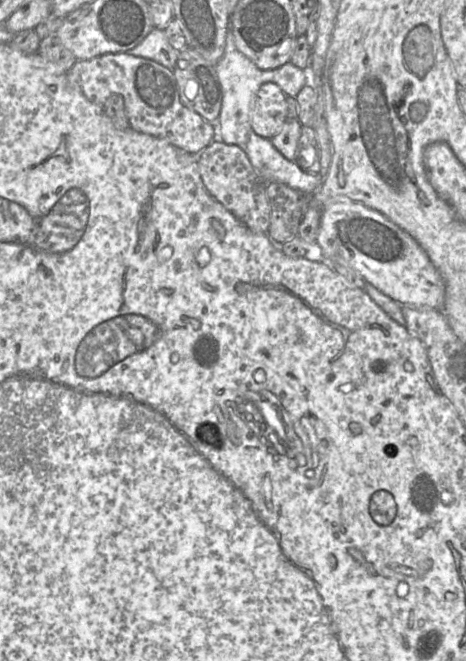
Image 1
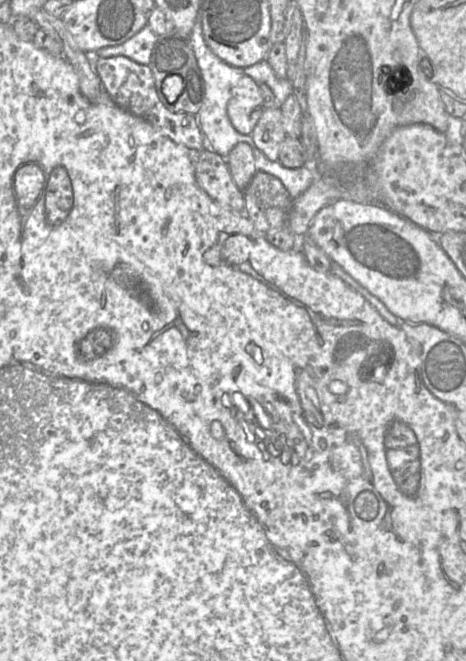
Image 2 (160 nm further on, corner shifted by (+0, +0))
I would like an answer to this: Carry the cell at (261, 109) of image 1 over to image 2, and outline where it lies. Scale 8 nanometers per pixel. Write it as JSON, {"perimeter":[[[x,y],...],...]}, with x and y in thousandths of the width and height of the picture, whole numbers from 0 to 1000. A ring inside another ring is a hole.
{"perimeter":[[[530,113],[519,115],[498,135],[487,157],[496,188],[513,201],[539,204],[567,165],[556,127]]]}

